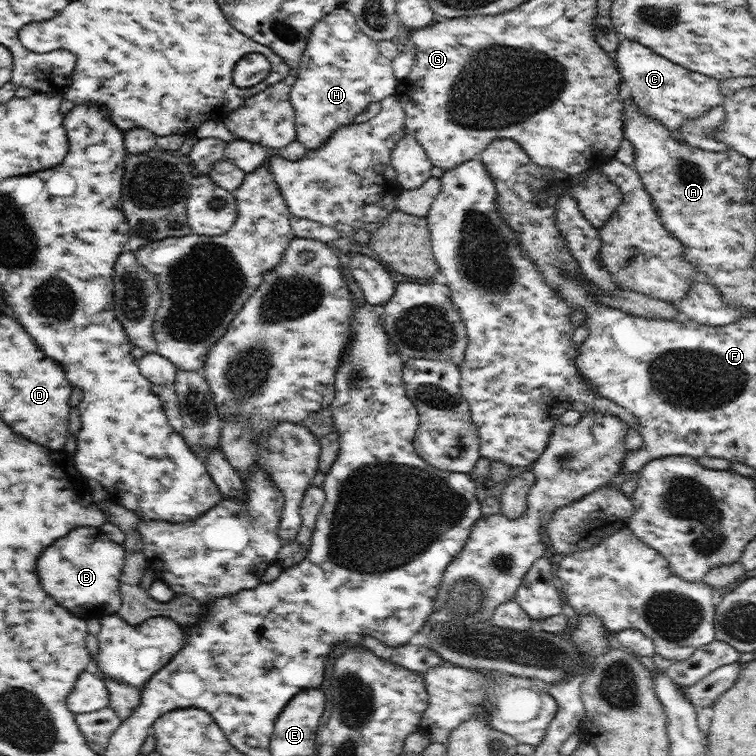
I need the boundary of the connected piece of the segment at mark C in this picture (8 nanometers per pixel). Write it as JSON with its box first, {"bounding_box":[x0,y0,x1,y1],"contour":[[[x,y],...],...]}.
{"bounding_box":[616,39,724,141],"contour":[[[621,39],[616,52],[616,64],[627,96],[636,102],[644,116],[664,124],[676,141],[684,141],[680,128],[686,122],[702,118],[712,106],[722,105],[724,95],[719,80],[673,64],[644,44]]]}

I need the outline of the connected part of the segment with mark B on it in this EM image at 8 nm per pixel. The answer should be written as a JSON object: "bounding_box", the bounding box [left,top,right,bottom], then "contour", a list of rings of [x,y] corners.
{"bounding_box":[38,526,126,621],"contour":[[[81,526],[58,538],[38,558],[38,577],[44,592],[85,621],[115,614],[122,606],[120,577],[126,561],[124,545],[112,542],[100,527]]]}

